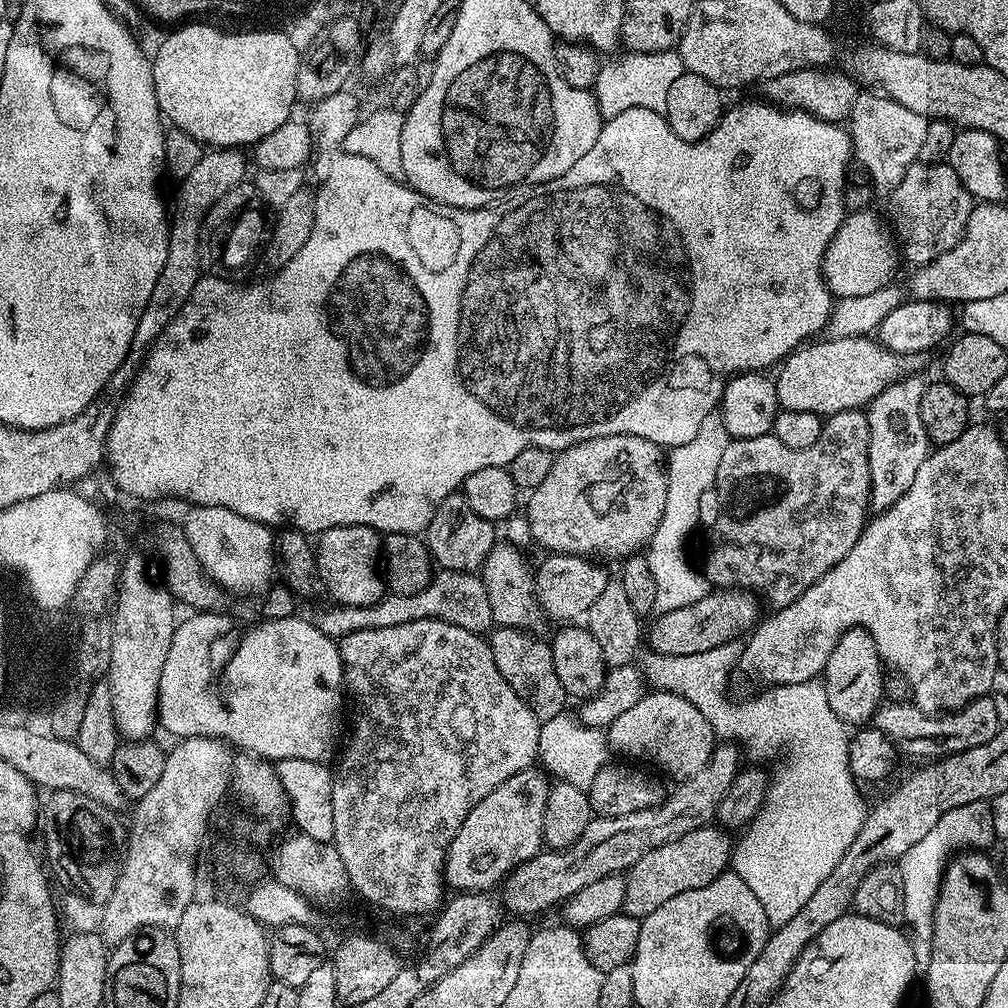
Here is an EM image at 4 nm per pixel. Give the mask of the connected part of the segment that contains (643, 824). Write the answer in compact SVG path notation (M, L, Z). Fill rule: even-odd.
M717 743L710 754L710 762L706 762L698 774L683 777L677 783L680 785L669 796L667 793L659 804L630 814L593 818L586 830L582 830L578 842L569 848L537 852L534 858L509 872L503 881L505 909L516 918L536 916L555 904L556 907L563 905L564 901L576 896L582 886L590 886L590 882L598 882L598 878L627 873L642 854L650 854L650 850L666 846L666 842L682 838L682 834L690 834L690 830L709 827L715 821L718 802L722 802L726 790L730 790L730 782L734 782L742 768L740 760L742 753L737 745Z

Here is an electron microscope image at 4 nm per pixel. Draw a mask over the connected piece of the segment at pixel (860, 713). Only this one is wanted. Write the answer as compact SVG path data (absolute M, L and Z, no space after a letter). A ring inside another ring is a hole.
M851 628L842 634L842 638L838 638L838 646L830 650L822 679L826 686L826 698L830 701L830 710L838 714L845 726L864 726L875 717L876 709L884 700L885 671L878 646L874 646L874 638L870 638L865 628Z

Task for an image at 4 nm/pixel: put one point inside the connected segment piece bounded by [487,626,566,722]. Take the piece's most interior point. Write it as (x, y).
(529, 666)

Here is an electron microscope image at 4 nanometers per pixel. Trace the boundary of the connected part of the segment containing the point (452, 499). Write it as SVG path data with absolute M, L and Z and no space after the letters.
M462 494L447 496L438 506L434 518L430 518L422 539L428 546L428 553L433 561L446 572L479 573L480 567L486 562L486 554L498 543L497 525L486 518L478 518L474 510L470 510L470 502Z

